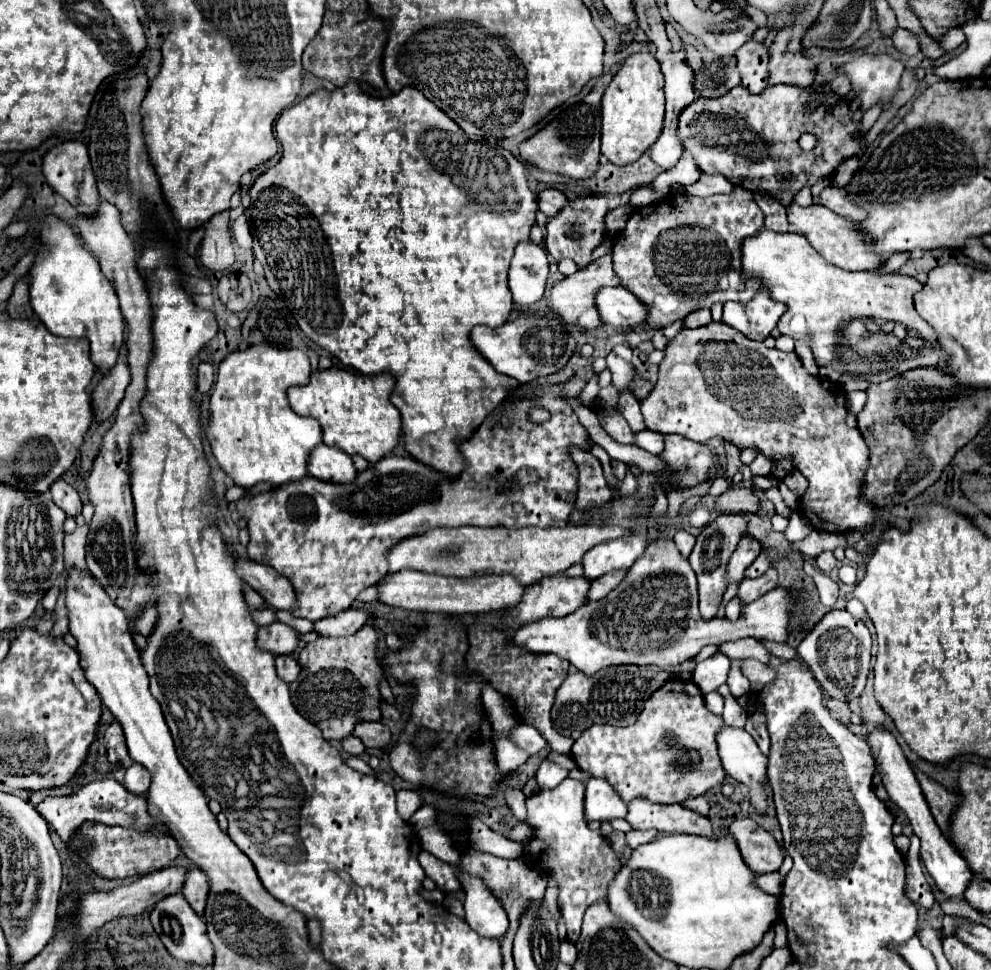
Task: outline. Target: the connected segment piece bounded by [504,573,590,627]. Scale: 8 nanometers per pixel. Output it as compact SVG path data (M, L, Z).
M564 573L560 577L546 577L540 583L530 585L526 589L520 605L506 611L504 627L516 627L516 625L536 621L542 617L566 617L568 613L574 613L580 605L584 605L584 597L588 593L588 587L590 587L590 581L586 581L584 577L568 579Z

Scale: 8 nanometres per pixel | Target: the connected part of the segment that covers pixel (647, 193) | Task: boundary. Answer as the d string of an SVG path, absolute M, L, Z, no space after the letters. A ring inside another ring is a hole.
M652 186L638 188L631 195L630 203L636 207L645 207L653 203L653 191Z

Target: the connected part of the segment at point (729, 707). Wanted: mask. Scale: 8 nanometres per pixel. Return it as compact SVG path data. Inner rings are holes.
M724 685L724 687L720 687L718 691L720 691L722 695L726 695L724 713L722 713L724 723L726 723L726 725L732 725L732 727L736 727L736 729L744 729L744 725L746 725L746 717L748 717L746 709L744 709L744 707L740 707L740 705L736 703L736 699L726 691L726 685Z

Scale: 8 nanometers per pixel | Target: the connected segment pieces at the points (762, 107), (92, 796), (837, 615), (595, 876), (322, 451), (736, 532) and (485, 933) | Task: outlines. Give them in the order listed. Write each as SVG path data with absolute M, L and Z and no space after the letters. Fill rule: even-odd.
M768 85L762 93L754 95L744 87L736 87L728 91L720 99L696 99L684 113L680 113L680 139L684 141L684 149L690 151L706 175L722 175L732 185L740 185L754 193L772 195L780 191L784 185L782 181L788 179L788 189L796 195L802 187L812 187L816 181L824 177L832 177L840 163L848 157L862 157L866 153L866 145L862 143L864 133L860 133L860 123L852 121L850 103L834 95L828 85L814 89L800 89L796 85ZM802 133L812 133L818 143L814 151L802 151L798 139Z
M102 779L84 785L80 791L68 797L48 797L38 805L38 813L58 831L62 841L68 841L70 835L74 833L76 827L80 827L84 821L94 821L94 823L104 823L104 825L122 825L130 829L148 829L148 831L160 831L168 835L168 827L154 821L152 815L148 813L146 805L146 795L134 795L126 787L122 787L114 779Z
M832 609L814 625L796 651L832 699L854 701L860 697L870 669L870 631L862 619L852 617L846 609Z
M566 779L558 787L550 791L538 791L526 799L528 821L534 827L534 837L526 845L526 851L538 861L536 865L552 875L558 881L560 895L558 905L562 907L562 915L568 927L568 939L576 941L580 937L580 925L584 911L594 901L606 899L608 885L612 877L618 873L622 863L630 857L632 849L626 847L624 855L618 857L606 837L600 831L592 831L584 817L584 783Z
M318 443L312 449L312 455L308 457L308 473L322 481L352 483L358 471L352 465L352 459L348 453L344 453L336 447Z
M720 515L720 517L716 517L716 521L706 525L696 539L696 545L694 545L688 559L690 559L690 565L696 573L696 577L698 577L700 613L704 619L714 619L720 605L722 605L722 597L724 597L724 591L728 587L726 567L728 567L730 555L734 553L740 537L746 535L746 527L748 527L748 523L744 521L742 515Z
M462 871L458 873L458 877L466 893L464 911L468 925L482 937L504 937L504 933L508 931L508 915L502 901L498 901L498 897L486 889L480 877Z

